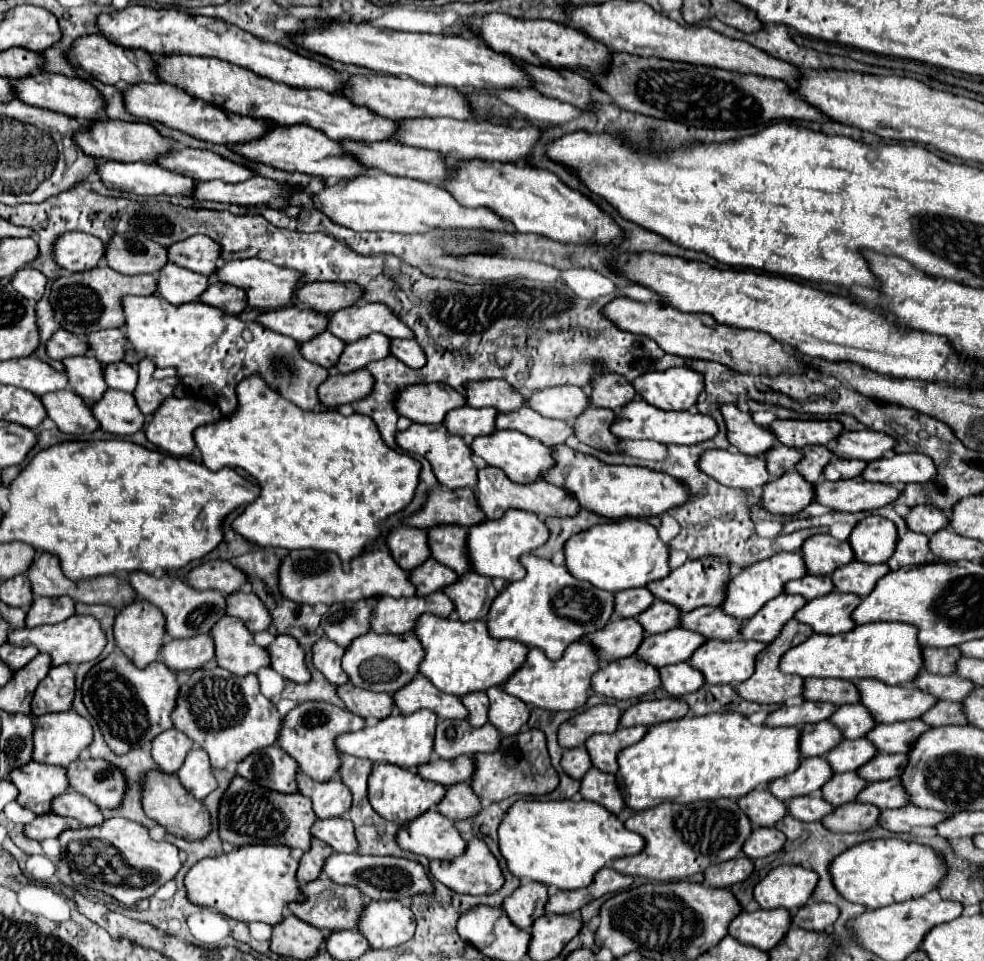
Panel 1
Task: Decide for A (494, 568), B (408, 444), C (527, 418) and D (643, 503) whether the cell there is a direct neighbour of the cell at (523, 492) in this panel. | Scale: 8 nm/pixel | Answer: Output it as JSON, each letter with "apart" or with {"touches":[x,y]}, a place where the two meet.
{"A":{"touches":[517,509]},"B":{"touches":[476,478]},"C":"apart","D":{"touches":[564,489]}}

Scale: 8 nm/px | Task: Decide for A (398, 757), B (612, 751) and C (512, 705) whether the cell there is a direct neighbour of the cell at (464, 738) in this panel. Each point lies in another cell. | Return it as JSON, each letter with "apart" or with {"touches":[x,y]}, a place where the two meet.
{"A":{"touches":[434,738]},"B":"apart","C":{"touches":[496,728]}}

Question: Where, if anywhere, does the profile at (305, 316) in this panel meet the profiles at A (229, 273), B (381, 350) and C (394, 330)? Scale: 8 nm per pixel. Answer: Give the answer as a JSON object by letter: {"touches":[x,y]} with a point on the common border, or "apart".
{"A":{"touches":[277,308]},"B":"apart","C":{"touches":[328,322]}}

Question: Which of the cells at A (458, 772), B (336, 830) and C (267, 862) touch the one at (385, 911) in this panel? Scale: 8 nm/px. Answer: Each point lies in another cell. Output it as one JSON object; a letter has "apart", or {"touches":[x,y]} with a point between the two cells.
{"A":"apart","B":"apart","C":"apart"}

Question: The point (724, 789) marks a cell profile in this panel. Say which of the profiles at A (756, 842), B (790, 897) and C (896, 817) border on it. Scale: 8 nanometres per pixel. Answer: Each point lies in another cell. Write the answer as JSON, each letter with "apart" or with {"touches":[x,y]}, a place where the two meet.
{"A":"apart","B":"apart","C":"apart"}

